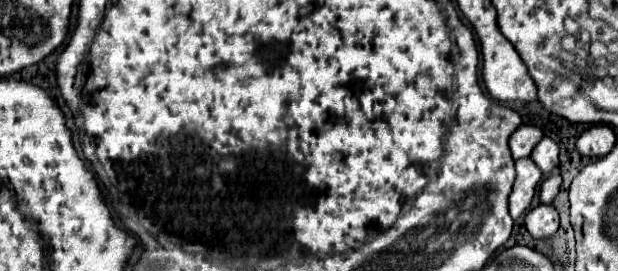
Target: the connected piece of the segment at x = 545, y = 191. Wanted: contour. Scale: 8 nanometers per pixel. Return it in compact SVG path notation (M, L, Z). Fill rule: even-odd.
M550 177L544 179L542 187L540 187L540 201L550 205L554 201L554 183L550 183Z

